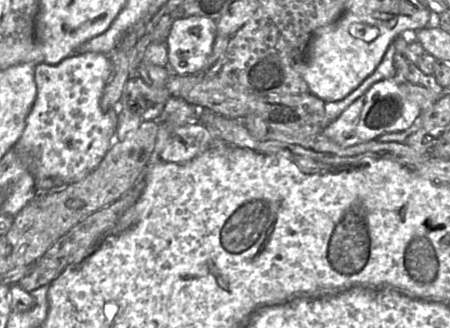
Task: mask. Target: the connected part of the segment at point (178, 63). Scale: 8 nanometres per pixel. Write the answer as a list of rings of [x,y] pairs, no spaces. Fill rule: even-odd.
[[[190,16],[173,22],[165,45],[172,74],[194,75],[202,71],[213,51],[217,22]]]

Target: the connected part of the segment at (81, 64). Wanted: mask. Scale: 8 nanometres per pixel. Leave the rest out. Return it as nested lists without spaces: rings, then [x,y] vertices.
[[[100,52],[75,54],[55,65],[42,62],[34,67],[36,99],[27,116],[23,133],[12,149],[23,159],[26,168],[32,174],[37,195],[56,192],[57,190],[47,189],[60,190],[85,178],[99,165],[116,141],[117,109],[104,110],[101,106],[104,90],[111,75],[110,56]]]

